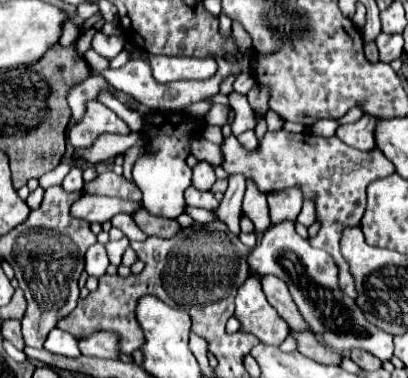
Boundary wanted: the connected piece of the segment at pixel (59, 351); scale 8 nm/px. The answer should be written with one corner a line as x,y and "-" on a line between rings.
53,329
47,335
45,349
55,355
63,355
63,357
81,357
81,351
77,347
77,339
71,333
61,331
61,329

